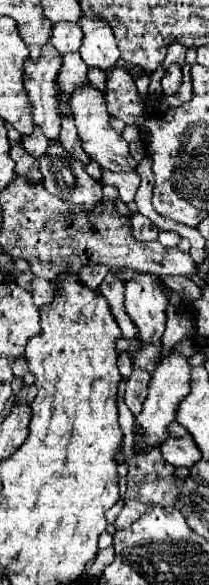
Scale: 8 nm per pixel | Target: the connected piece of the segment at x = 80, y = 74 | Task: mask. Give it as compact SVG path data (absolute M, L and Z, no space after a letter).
M77 52L65 54L63 64L59 68L59 74L57 74L57 88L61 90L61 102L59 102L59 114L61 116L71 116L71 106L69 106L71 94L77 88L85 86L87 82L89 82L87 66L83 66L81 56Z

